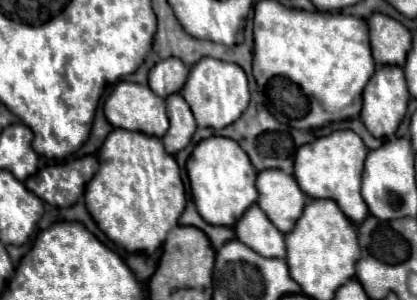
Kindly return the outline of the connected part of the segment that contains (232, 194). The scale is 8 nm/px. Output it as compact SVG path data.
M208 137L202 139L192 155L186 161L186 171L190 179L192 199L196 203L196 209L200 215L212 223L212 225L226 225L234 227L240 215L256 203L256 175L258 171L252 167L248 155L242 151L242 147L228 137Z

